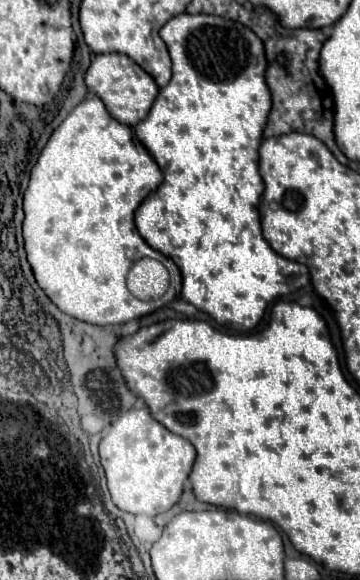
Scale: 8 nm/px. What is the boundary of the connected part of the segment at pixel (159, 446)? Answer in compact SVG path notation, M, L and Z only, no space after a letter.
M145 405L127 411L113 423L111 431L99 443L99 453L113 503L121 511L135 515L159 515L169 511L179 501L197 457L195 447L155 421Z

